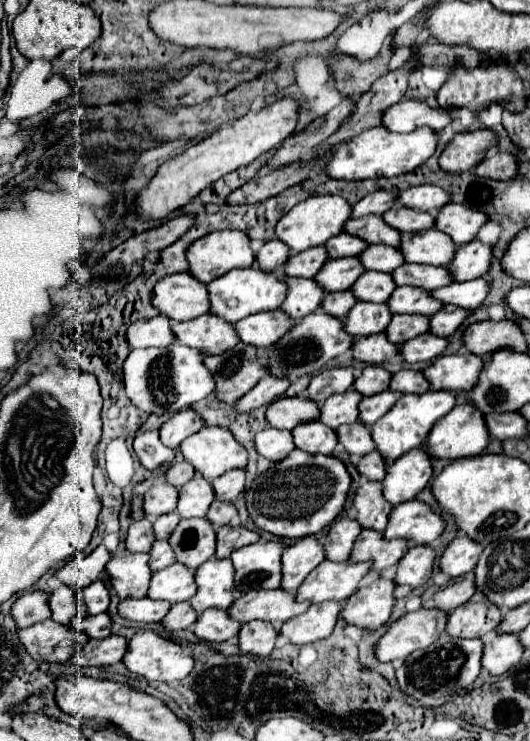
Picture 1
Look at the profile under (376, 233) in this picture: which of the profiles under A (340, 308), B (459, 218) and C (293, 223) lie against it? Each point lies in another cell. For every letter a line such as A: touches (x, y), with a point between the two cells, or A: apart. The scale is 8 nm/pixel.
A: apart
B: apart
C: touches (345, 223)

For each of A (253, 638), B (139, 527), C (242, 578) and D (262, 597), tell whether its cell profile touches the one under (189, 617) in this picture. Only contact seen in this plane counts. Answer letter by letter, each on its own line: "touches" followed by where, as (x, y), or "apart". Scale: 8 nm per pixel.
A: apart
B: apart
C: apart
D: apart

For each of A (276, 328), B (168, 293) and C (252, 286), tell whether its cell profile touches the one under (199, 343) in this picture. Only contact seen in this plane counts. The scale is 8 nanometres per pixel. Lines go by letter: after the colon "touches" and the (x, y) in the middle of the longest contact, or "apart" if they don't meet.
A: touches (236, 332)
B: touches (190, 319)
C: touches (221, 317)

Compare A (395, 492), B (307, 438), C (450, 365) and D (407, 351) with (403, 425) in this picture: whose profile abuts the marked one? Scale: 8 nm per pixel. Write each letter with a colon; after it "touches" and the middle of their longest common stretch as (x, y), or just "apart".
A: touches (404, 453)
B: apart
C: touches (445, 390)
D: apart

